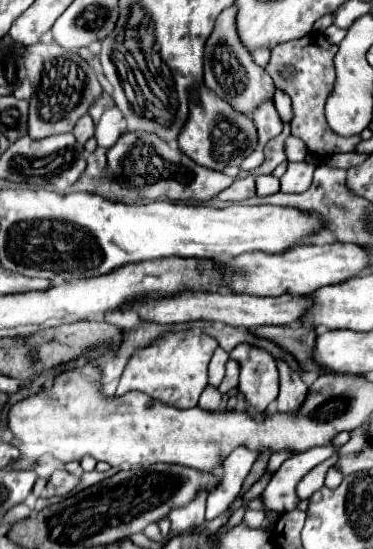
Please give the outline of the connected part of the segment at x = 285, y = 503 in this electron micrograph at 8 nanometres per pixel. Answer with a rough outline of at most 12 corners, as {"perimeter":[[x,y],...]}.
{"perimeter":[[331,445],[291,455],[261,493],[263,507],[295,509],[295,485],[333,453]]}

